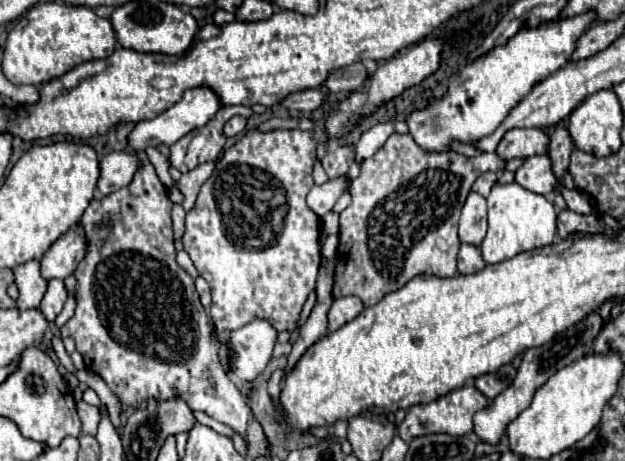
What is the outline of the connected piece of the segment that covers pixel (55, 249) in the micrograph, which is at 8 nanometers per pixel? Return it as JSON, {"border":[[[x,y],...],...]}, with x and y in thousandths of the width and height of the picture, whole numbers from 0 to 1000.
{"border":[[[122,490],[109,499],[99,516],[93,516],[80,534],[80,542],[67,555],[64,564],[67,603],[102,607],[122,586],[122,577],[134,560],[134,547],[138,547],[138,516],[134,516],[134,503]]]}

